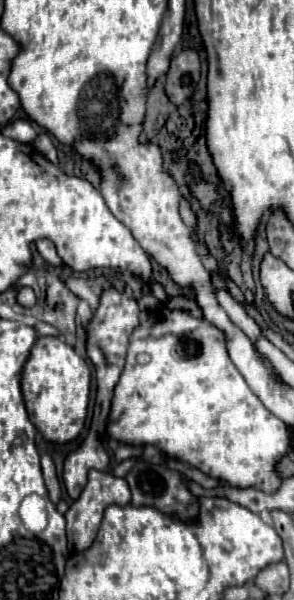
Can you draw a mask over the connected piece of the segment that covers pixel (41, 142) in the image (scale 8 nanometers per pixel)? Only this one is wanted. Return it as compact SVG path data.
M46 132L38 134L38 138L34 140L34 146L36 146L36 150L40 150L40 154L44 154L52 164L58 164L56 148L54 148L54 144L52 144L52 140L50 140L50 136L48 136Z

